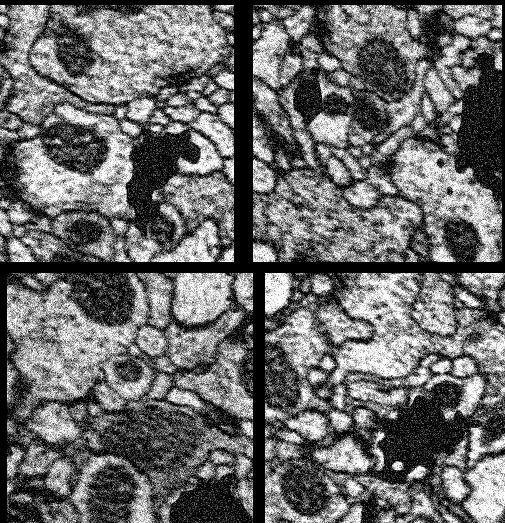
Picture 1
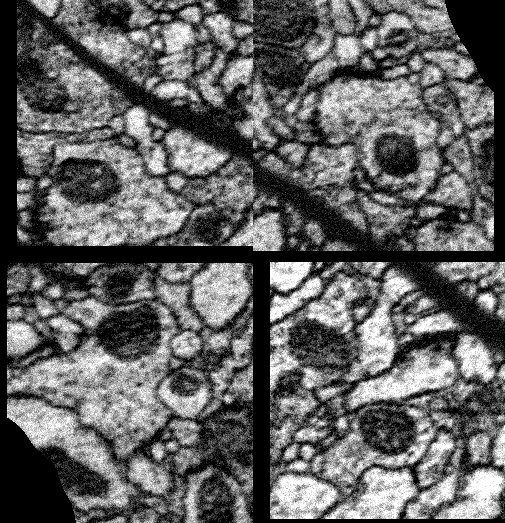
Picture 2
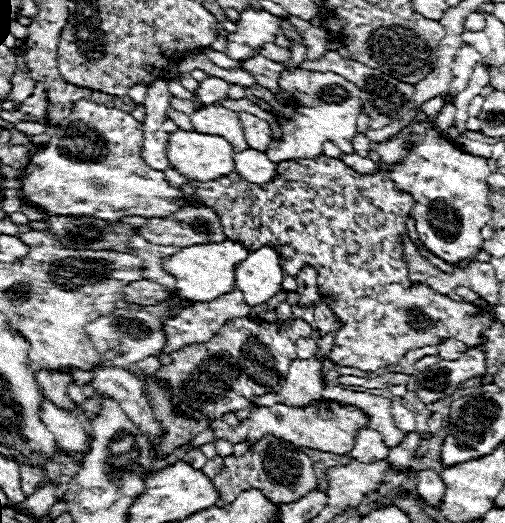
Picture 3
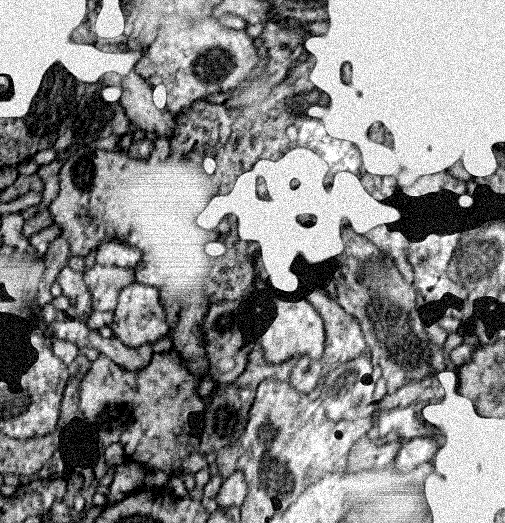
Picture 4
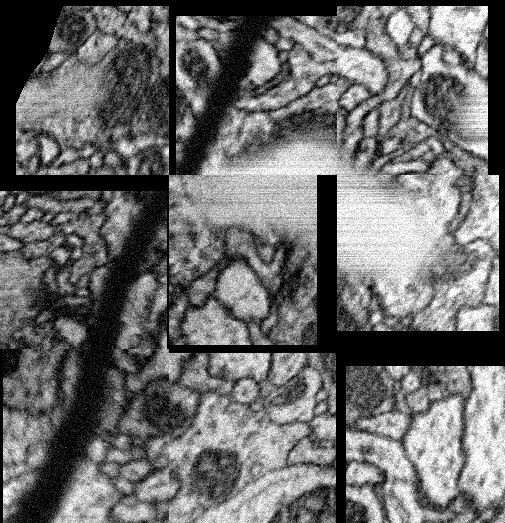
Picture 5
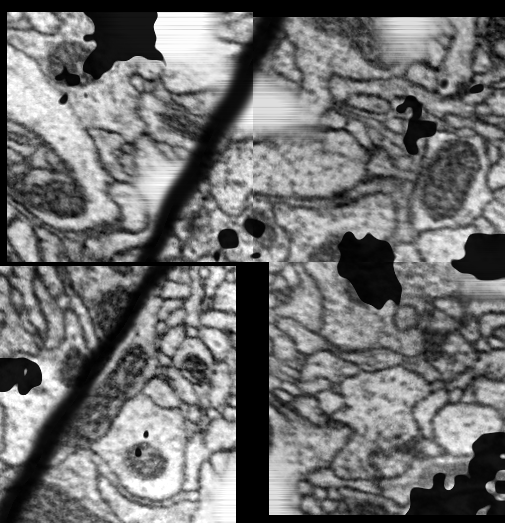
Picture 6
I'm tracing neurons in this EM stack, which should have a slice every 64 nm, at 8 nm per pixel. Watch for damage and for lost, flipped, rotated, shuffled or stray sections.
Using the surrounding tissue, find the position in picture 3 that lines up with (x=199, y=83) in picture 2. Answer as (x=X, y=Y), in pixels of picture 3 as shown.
(x=269, y=74)

